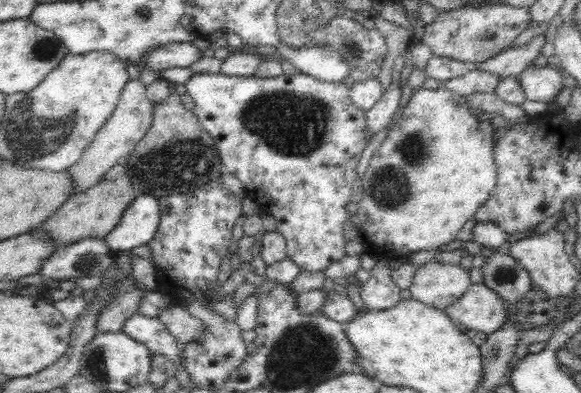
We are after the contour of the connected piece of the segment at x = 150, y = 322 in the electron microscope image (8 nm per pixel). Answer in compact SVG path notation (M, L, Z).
M136 313L126 318L126 323L120 332L124 332L134 340L141 342L151 353L161 354L169 358L174 364L180 364L181 347L166 326L156 317Z

